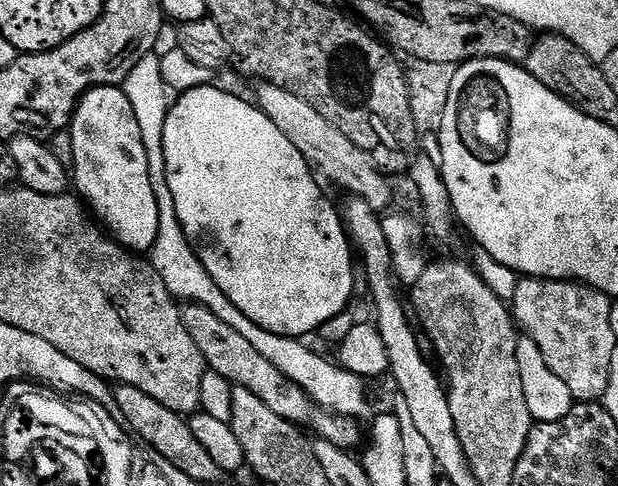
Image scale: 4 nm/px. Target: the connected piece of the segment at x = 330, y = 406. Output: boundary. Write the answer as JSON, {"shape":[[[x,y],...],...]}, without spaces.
{"shape":[[[172,49],[167,51],[158,59],[158,54],[147,55],[141,61],[137,61],[133,73],[122,83],[122,89],[129,97],[129,105],[133,105],[133,114],[137,117],[137,125],[141,128],[141,141],[145,141],[145,157],[149,157],[149,181],[153,181],[153,197],[157,197],[157,209],[159,210],[159,224],[157,225],[157,241],[153,244],[149,252],[149,262],[155,266],[161,281],[169,289],[169,293],[174,295],[176,300],[188,303],[199,303],[209,313],[217,313],[225,325],[233,325],[241,337],[249,340],[249,345],[261,353],[289,381],[297,383],[302,391],[315,402],[318,407],[325,408],[326,411],[334,411],[336,415],[348,415],[350,419],[362,420],[363,414],[367,411],[367,387],[368,384],[360,375],[354,375],[343,370],[342,367],[331,363],[327,359],[322,359],[319,355],[314,355],[311,351],[303,351],[303,347],[298,338],[269,333],[265,329],[258,327],[209,277],[205,265],[195,256],[195,251],[191,248],[191,241],[185,237],[181,229],[181,221],[177,217],[177,205],[173,205],[173,193],[169,190],[169,177],[165,169],[165,121],[169,110],[169,98],[167,99],[167,86],[175,93],[191,91],[194,88],[208,86],[215,79],[215,73],[196,65],[184,51]]]}

